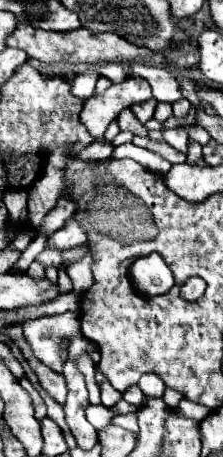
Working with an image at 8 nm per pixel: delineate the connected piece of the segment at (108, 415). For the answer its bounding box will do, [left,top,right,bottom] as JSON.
[86,405,114,431]

